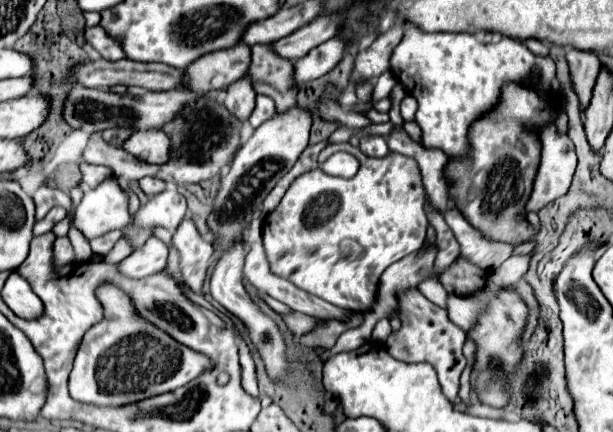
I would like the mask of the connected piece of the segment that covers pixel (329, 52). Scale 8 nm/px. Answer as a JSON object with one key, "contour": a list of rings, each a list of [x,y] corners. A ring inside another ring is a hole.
{"contour":[[[330,38],[320,46],[312,48],[304,58],[294,62],[294,84],[302,86],[324,74],[328,74],[342,58],[346,42],[340,38]]]}

